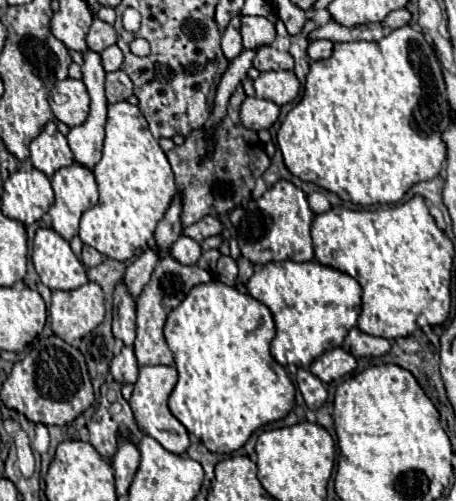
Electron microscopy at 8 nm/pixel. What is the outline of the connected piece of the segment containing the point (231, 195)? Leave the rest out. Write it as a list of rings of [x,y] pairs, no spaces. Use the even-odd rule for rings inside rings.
[[[238,86],[230,98],[228,116],[224,118],[222,126],[214,132],[216,140],[214,144],[202,140],[202,130],[196,130],[186,138],[182,146],[176,146],[174,150],[166,152],[168,162],[176,176],[176,184],[184,194],[184,210],[182,210],[184,226],[196,224],[204,216],[220,216],[240,206],[242,198],[250,196],[256,178],[262,176],[264,170],[270,166],[270,158],[264,154],[264,144],[260,142],[258,134],[254,130],[244,128],[240,122],[238,110],[244,98],[246,94],[242,86]],[[206,154],[208,160],[202,162],[202,156]]]

